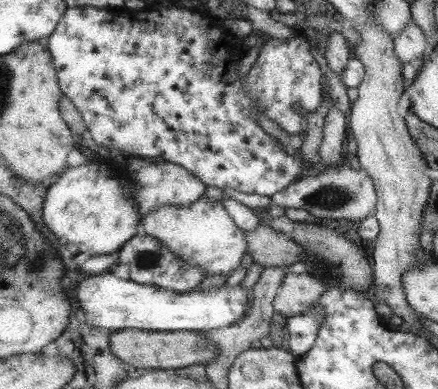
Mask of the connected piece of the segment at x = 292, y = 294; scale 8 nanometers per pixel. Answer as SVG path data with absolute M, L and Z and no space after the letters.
M287 273L271 302L282 317L292 317L305 311L325 292L327 285L309 273Z

